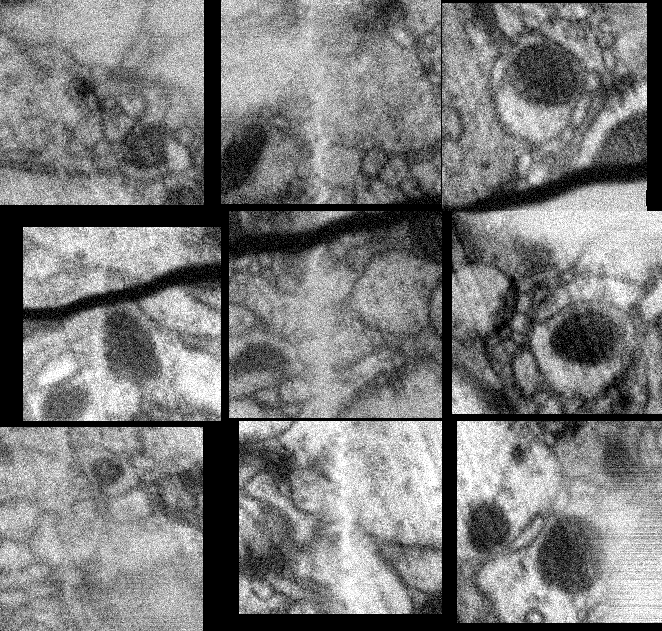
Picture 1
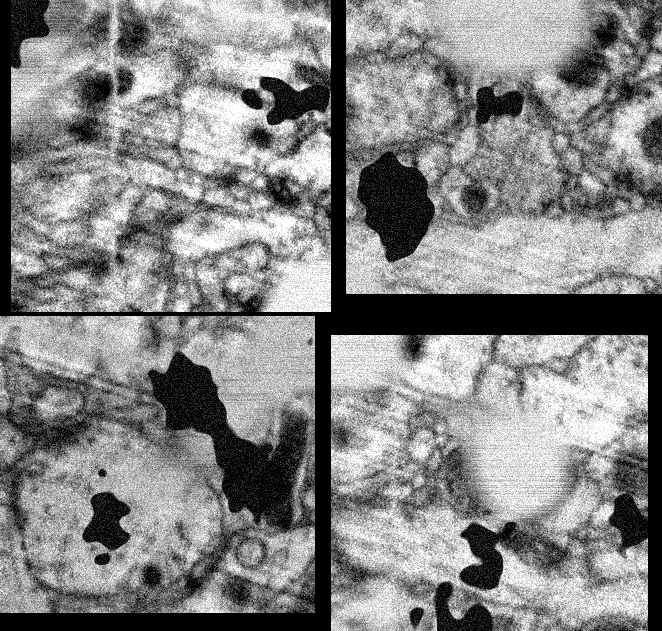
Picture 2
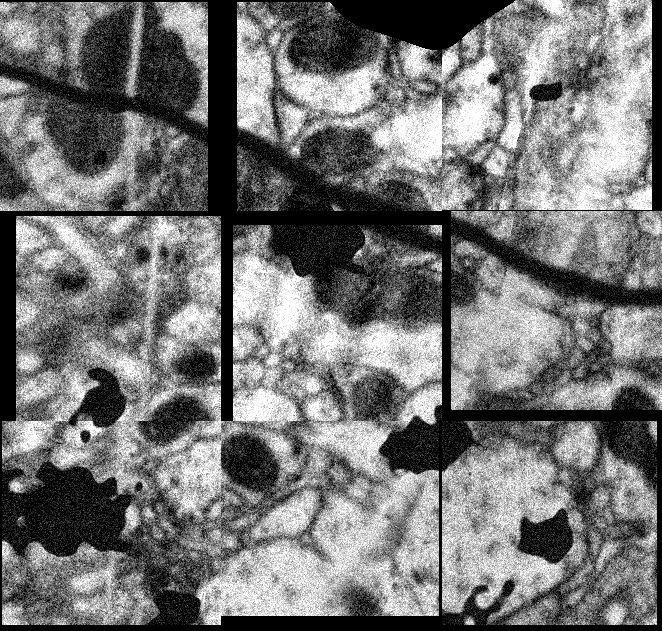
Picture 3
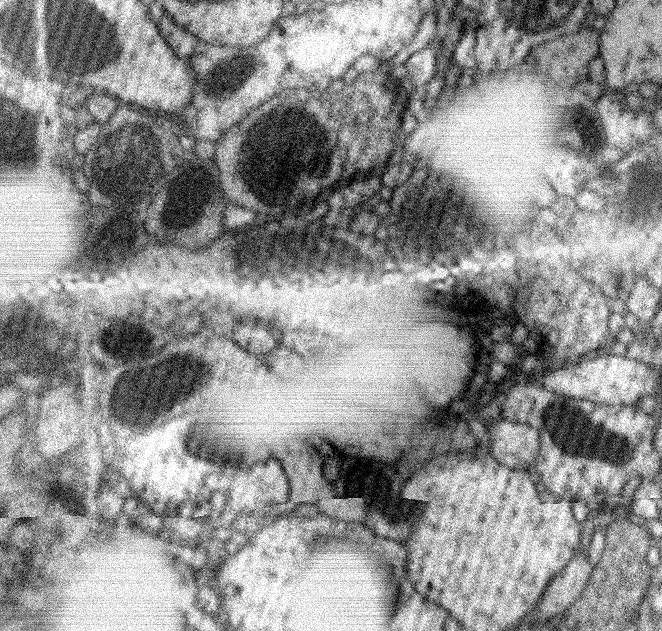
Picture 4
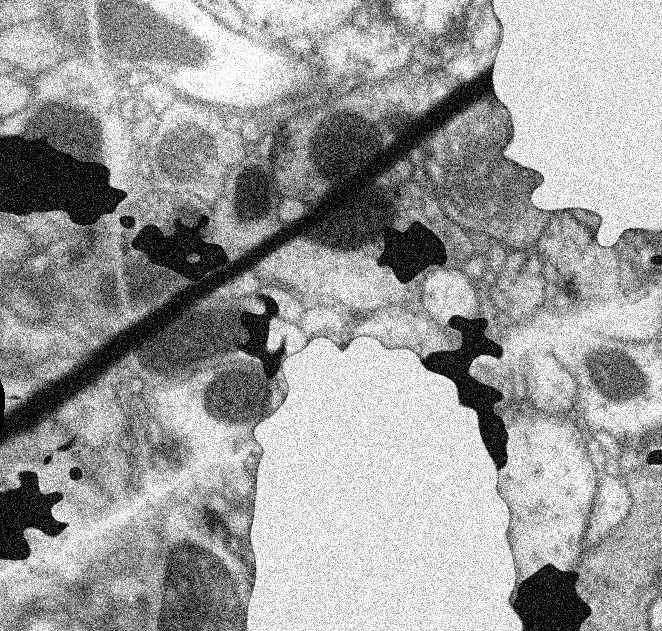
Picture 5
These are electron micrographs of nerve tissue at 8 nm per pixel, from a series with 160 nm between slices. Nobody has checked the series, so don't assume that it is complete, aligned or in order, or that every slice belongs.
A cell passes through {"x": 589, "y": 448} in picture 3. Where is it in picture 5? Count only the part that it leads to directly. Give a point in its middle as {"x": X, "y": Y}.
{"x": 553, "y": 389}

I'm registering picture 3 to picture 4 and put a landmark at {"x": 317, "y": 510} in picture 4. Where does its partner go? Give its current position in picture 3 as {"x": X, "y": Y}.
{"x": 306, "y": 536}

